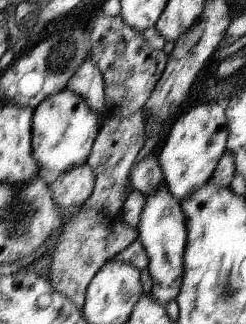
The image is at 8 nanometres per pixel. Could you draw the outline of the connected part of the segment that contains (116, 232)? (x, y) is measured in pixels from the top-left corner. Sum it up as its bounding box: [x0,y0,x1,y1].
[50,111,150,308]

